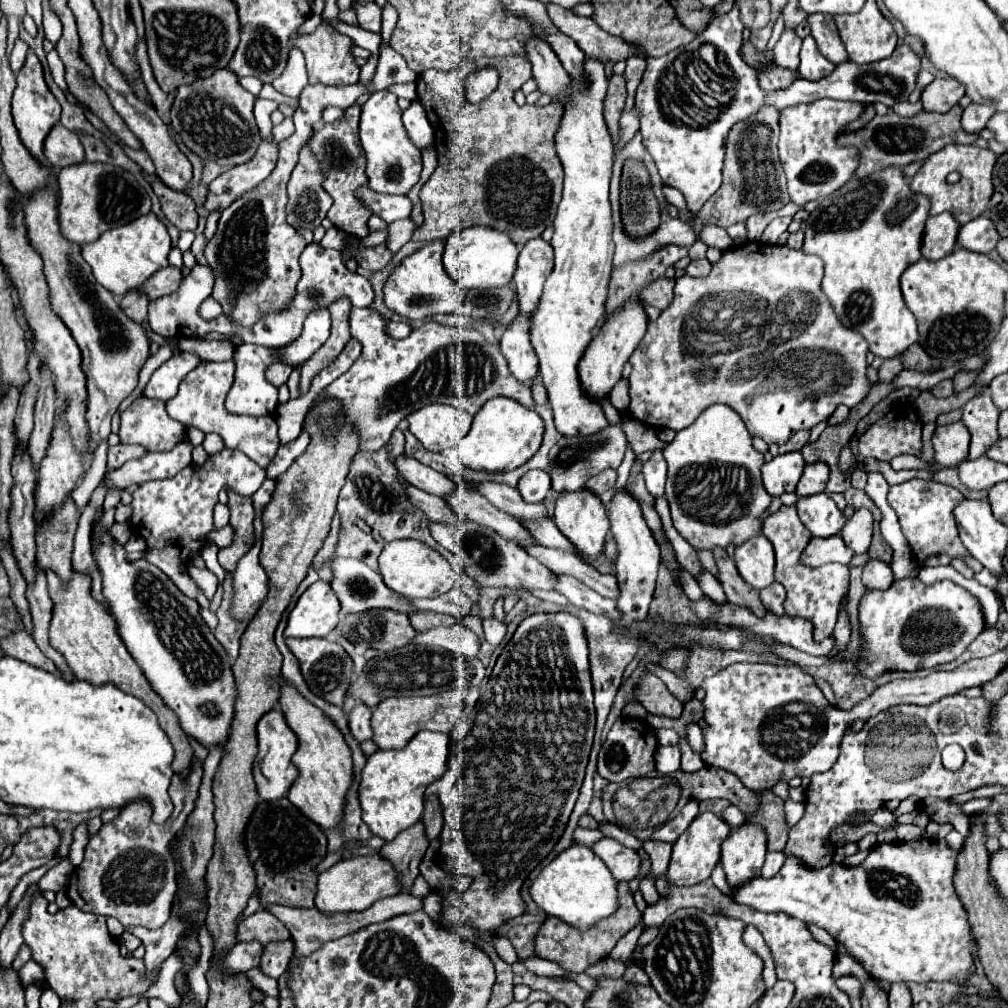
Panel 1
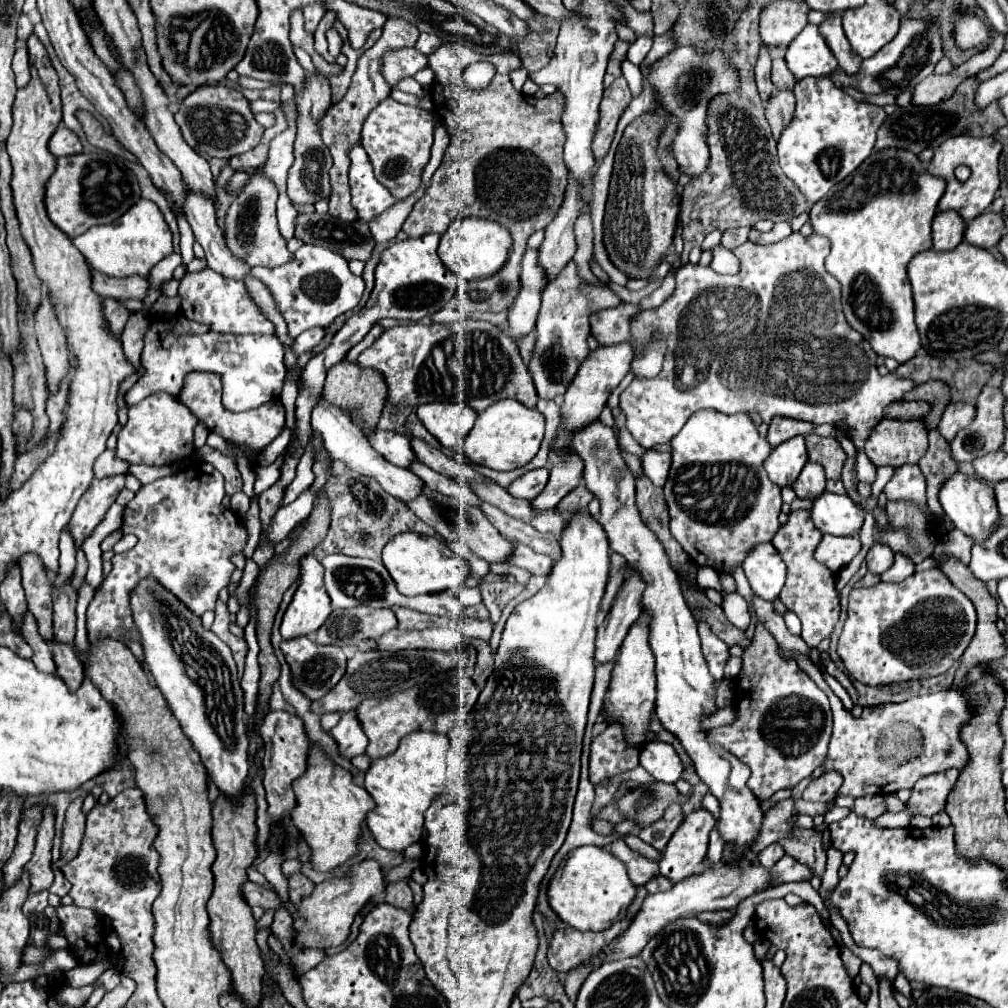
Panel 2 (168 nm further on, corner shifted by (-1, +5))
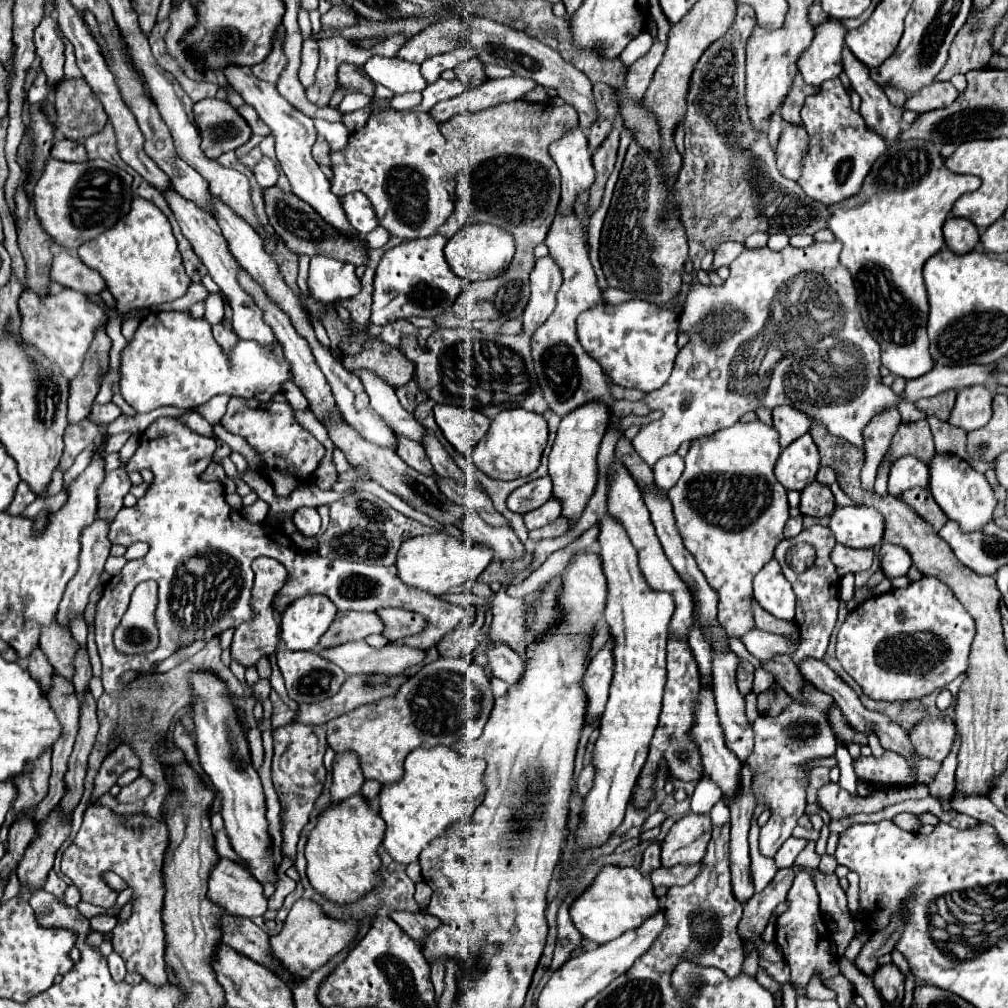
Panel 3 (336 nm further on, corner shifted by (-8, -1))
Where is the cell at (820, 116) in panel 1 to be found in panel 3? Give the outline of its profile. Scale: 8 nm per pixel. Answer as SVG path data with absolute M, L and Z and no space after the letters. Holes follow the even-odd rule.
M839 79L825 81L817 95L805 99L801 119L809 135L807 151L801 161L801 177L797 181L803 191L825 205L833 205L843 197L857 193L871 165L887 151L887 143L879 133L873 133L873 129L865 125L865 119L859 113L851 109L849 93Z

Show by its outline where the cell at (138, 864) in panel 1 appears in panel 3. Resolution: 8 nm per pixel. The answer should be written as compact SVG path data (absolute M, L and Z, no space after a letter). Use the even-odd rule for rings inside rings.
M91 805L85 811L83 817L83 825L77 833L77 837L73 839L73 843L67 847L67 851L63 853L61 859L61 871L73 881L73 885L81 891L81 899L87 903L93 903L97 907L103 909L113 909L117 905L117 895L119 891L111 889L105 881L103 875L107 871L117 873L127 887L133 891L131 895L131 915L129 919L121 919L119 913L117 917L117 927L113 929L113 951L121 955L121 959L125 961L125 967L129 973L139 973L143 977L143 981L155 985L155 987L165 987L169 983L167 971L165 971L165 961L163 961L163 949L165 949L165 941L163 941L163 923L161 923L161 907L163 907L163 895L165 895L165 883L163 883L163 853L165 853L165 845L167 845L167 833L165 833L165 823L157 821L149 815L143 813L115 813L109 807L103 805Z

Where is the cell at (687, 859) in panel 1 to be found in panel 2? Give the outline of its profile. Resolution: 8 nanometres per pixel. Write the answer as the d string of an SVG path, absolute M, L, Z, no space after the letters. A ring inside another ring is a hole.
M704 809L688 813L664 849L660 859L662 876L674 885L698 871L706 857L708 835L714 825L716 819Z

